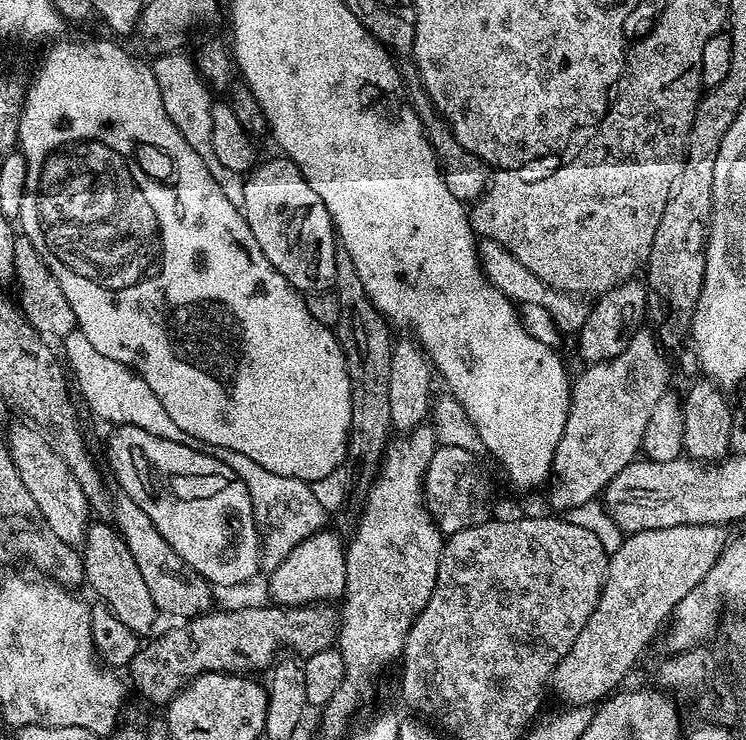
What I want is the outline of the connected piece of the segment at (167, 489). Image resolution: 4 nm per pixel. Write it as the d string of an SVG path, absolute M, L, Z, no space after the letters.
M121 424L113 427L111 431L112 437L108 440L108 464L112 467L112 472L116 475L117 482L120 483L121 489L119 491L123 493L123 495L130 497L134 502L138 502L138 506L142 506L142 510L146 510L146 518L150 518L150 522L154 522L158 534L162 534L162 538L166 538L166 542L170 542L172 549L174 549L193 570L198 574L202 574L202 578L206 578L209 584L213 586L219 586L219 584L221 584L224 588L232 588L235 584L244 584L256 571L261 571L262 533L260 526L256 523L256 515L254 514L254 506L252 505L250 494L248 493L248 487L244 485L242 478L234 470L230 470L230 466L226 466L217 456L209 454L199 447L193 446L192 444L170 442L166 438L150 434L138 426Z

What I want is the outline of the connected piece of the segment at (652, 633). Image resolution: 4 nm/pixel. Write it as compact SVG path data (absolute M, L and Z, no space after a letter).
M687 524L686 526L670 526L666 530L646 530L633 532L623 537L624 541L617 546L608 558L608 576L604 580L604 589L600 595L594 614L582 626L582 634L574 642L574 646L560 660L552 672L551 683L556 684L556 692L568 706L592 706L603 701L609 694L621 687L624 675L636 664L636 659L648 648L648 643L656 636L660 627L669 623L676 611L678 602L694 590L710 574L716 560L723 554L730 536L718 524Z

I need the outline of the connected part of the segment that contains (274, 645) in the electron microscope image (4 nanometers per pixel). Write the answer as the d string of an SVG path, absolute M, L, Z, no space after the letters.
M316 602L299 610L288 606L271 607L244 608L241 612L205 612L203 616L187 621L188 632L184 628L178 629L176 640L172 636L165 640L149 639L130 665L137 690L146 699L164 706L182 691L189 680L195 680L204 672L256 674L259 668L271 669L283 648L293 648L297 657L306 658L329 647L330 640L324 633L328 616L324 613L323 603Z

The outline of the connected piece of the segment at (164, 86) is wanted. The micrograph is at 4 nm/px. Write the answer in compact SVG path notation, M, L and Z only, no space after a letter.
M173 50L155 57L156 64L151 65L154 78L158 82L158 90L162 94L162 106L178 126L178 134L190 142L190 146L203 160L211 161L212 155L212 105L213 97L210 98L210 89L196 70L196 65L191 59L183 56L183 51Z

